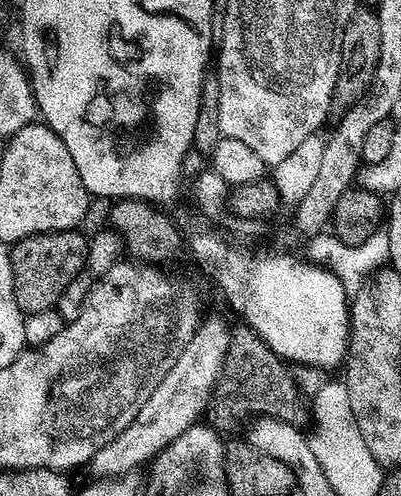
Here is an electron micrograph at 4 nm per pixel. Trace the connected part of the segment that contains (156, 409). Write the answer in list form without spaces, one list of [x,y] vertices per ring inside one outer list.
[[[204,317],[195,329],[193,340],[185,344],[185,352],[177,356],[177,364],[173,364],[165,380],[157,384],[153,396],[141,404],[141,412],[133,416],[133,424],[91,457],[89,470],[100,479],[128,475],[137,466],[154,459],[170,442],[177,440],[181,432],[196,425],[202,419],[199,417],[208,413],[215,386],[223,372],[223,361],[227,359],[232,333],[232,327],[227,327],[225,319]]]

